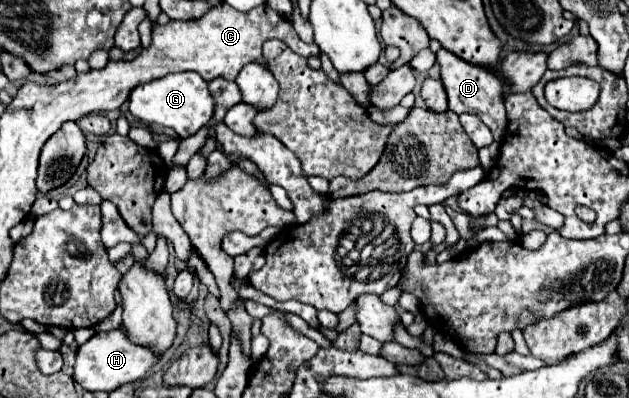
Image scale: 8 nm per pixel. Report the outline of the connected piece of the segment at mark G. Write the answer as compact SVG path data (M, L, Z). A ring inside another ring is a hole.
M178 72L168 74L150 84L136 86L134 92L130 94L128 110L144 124L156 122L172 128L180 138L188 138L210 124L214 114L214 100L208 90L208 82L198 72Z

